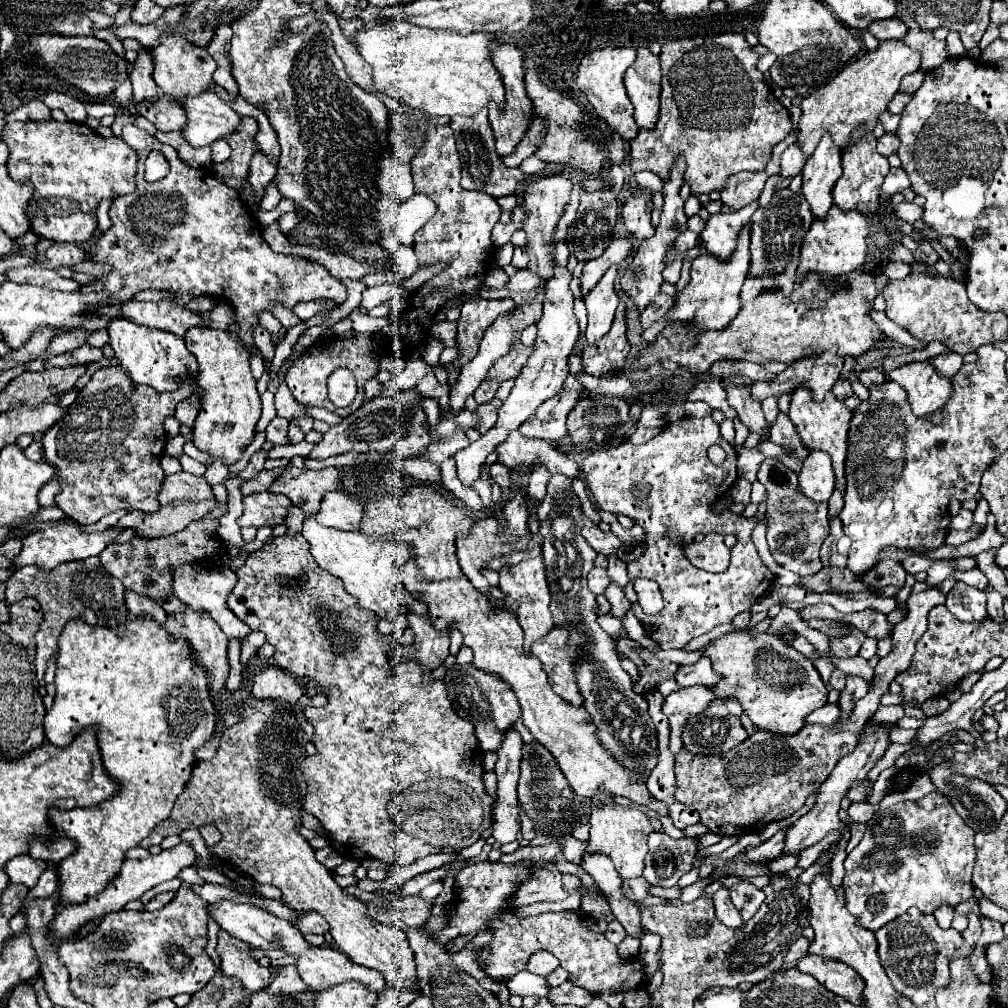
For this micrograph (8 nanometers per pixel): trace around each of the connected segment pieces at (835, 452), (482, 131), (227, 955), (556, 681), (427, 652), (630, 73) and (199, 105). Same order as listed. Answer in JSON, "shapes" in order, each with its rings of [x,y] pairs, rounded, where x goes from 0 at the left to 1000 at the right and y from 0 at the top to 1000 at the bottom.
{"shapes":[[[[794,382],[786,388],[782,412],[802,445],[813,445],[813,447],[823,449],[831,485],[837,487],[837,455],[839,455],[839,436],[841,436],[839,432],[841,432],[841,416],[845,414],[845,408],[837,402],[837,398],[829,396],[825,390],[821,390],[817,398],[808,398],[806,388]]],[[[476,108],[474,114],[470,116],[458,116],[452,114],[446,118],[446,126],[452,136],[452,146],[456,152],[456,162],[458,162],[458,186],[468,188],[468,189],[478,189],[488,195],[498,195],[506,193],[512,189],[512,184],[522,176],[522,172],[514,168],[504,168],[496,156],[490,150],[490,138],[488,138],[488,128],[484,124],[484,108]]],[[[222,922],[216,926],[214,943],[220,951],[218,963],[228,969],[236,969],[246,985],[258,985],[268,977],[268,961],[258,959],[256,953],[248,947],[248,939],[238,936],[238,932],[228,930]]],[[[550,622],[542,632],[534,634],[526,646],[538,656],[550,688],[554,688],[560,695],[567,699],[577,699],[567,670],[567,658],[571,656],[571,646],[567,646],[567,642],[562,640],[562,632],[563,626],[556,626],[556,622]]],[[[405,608],[405,618],[413,630],[411,632],[413,650],[409,650],[409,652],[415,654],[415,658],[421,660],[423,664],[431,666],[444,652],[446,628],[444,626],[433,626],[429,622],[427,614],[421,610],[415,610],[415,608]]],[[[643,47],[631,49],[631,61],[619,74],[623,98],[629,104],[629,118],[633,126],[649,126],[655,108],[655,61]]],[[[202,90],[194,96],[185,96],[181,100],[185,110],[185,124],[181,126],[181,136],[190,146],[208,144],[214,138],[230,132],[238,122],[238,114],[230,110],[212,90]]]]}

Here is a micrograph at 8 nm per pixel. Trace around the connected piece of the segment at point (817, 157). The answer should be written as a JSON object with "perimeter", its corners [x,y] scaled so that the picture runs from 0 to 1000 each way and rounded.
{"perimeter":[[[819,132],[796,170],[796,191],[810,215],[817,215],[825,205],[825,186],[833,176],[833,170],[833,148],[827,144],[825,134]]]}

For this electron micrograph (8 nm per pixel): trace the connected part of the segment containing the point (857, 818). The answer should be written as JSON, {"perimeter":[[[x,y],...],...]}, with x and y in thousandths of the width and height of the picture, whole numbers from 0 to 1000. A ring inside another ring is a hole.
{"perimeter":[[[845,797],[841,803],[841,814],[835,815],[837,820],[843,821],[847,816],[860,816],[871,806],[871,799],[862,797]]]}

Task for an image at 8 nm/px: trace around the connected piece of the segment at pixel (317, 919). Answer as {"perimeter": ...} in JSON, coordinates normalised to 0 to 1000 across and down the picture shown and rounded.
{"perimeter":[[[302,906],[294,912],[292,920],[300,926],[300,928],[306,928],[306,926],[312,926],[312,928],[319,928],[321,924],[325,924],[325,916],[319,908],[310,908],[310,906]]]}

